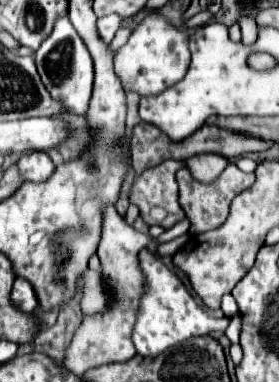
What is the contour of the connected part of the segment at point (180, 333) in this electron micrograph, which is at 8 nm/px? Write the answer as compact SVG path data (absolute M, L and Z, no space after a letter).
M143 250L139 254L141 258L141 268L145 272L147 290L145 296L141 298L139 304L139 314L137 314L137 324L133 330L133 342L137 348L137 354L141 356L157 356L163 350L199 334L209 334L215 330L225 330L229 325L230 318L211 318L207 312L197 306L193 296L187 292L187 288L181 284L181 280L149 250Z

